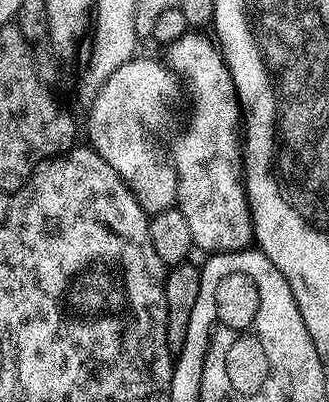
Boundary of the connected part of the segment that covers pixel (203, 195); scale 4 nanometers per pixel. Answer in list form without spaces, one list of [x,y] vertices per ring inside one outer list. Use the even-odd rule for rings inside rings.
[[[188,33],[165,48],[169,70],[179,76],[190,78],[188,99],[195,108],[194,125],[186,144],[180,149],[181,174],[178,176],[177,209],[188,221],[194,245],[210,253],[219,251],[244,251],[251,246],[254,237],[254,224],[250,221],[250,204],[246,202],[244,186],[244,147],[240,142],[240,104],[230,71],[221,50],[213,38],[205,39],[205,34]]]

